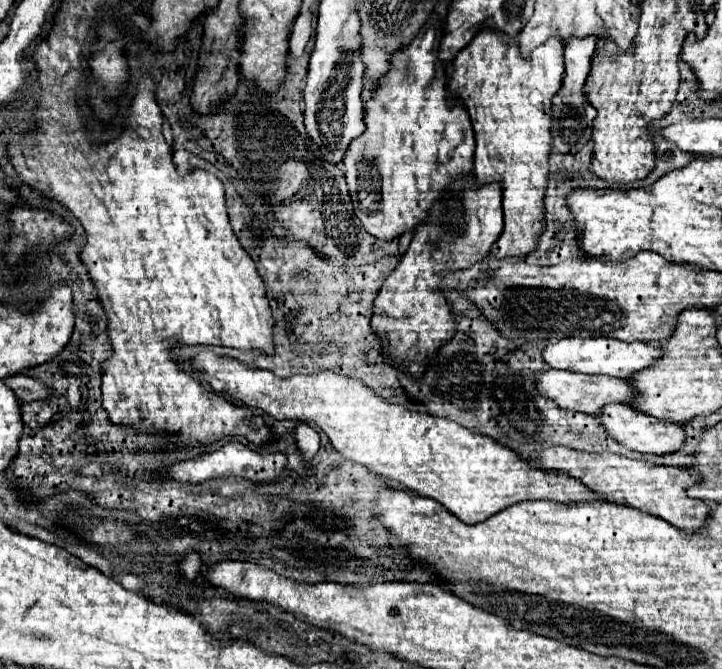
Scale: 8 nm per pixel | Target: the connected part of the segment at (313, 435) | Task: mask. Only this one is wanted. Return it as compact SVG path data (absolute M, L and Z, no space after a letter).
M300 424L296 430L294 430L294 436L296 436L296 442L298 442L298 448L302 450L304 454L304 460L310 460L318 448L320 448L320 436L318 432L314 432L310 426L306 424Z

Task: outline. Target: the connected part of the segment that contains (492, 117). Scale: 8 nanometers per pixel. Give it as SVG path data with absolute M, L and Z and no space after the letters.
M482 28L452 62L448 88L452 96L464 102L476 134L476 182L502 182L504 232L492 246L496 258L526 256L534 250L536 238L544 228L542 198L548 176L548 154L552 150L550 106L552 96L562 86L562 74L564 44L560 36L550 36L524 58L516 36L492 28Z

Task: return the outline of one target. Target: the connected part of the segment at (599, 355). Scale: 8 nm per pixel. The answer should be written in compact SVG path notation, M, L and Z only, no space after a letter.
M562 338L550 342L544 352L544 362L550 368L584 372L584 374L608 374L616 378L628 378L630 374L650 366L660 356L660 348L646 342L620 342L614 338Z

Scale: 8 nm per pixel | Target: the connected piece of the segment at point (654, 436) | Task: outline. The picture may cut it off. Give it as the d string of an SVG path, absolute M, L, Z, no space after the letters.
M604 404L602 412L596 414L598 422L606 428L606 432L618 440L622 446L630 448L630 450L638 450L638 452L648 452L648 454L666 454L666 452L676 452L686 434L682 430L682 426L674 426L674 424L666 424L654 416L648 414L640 414L636 412L632 406L628 404Z

